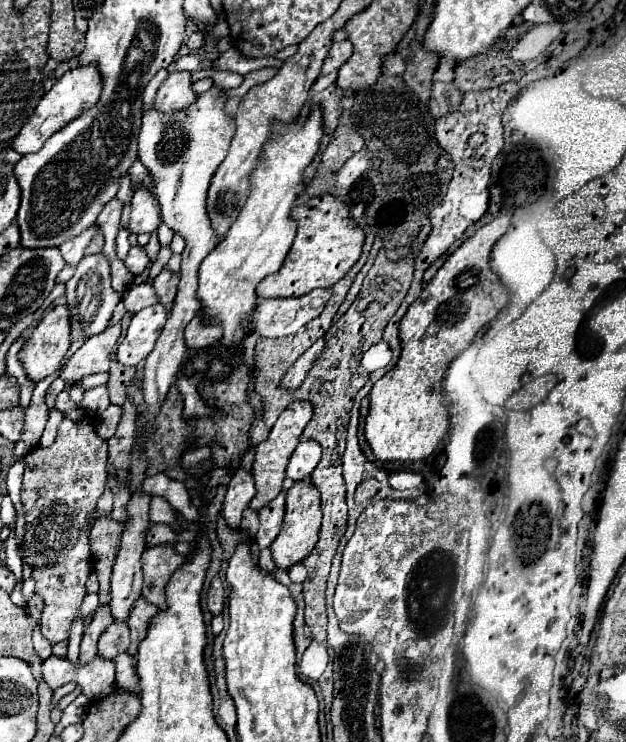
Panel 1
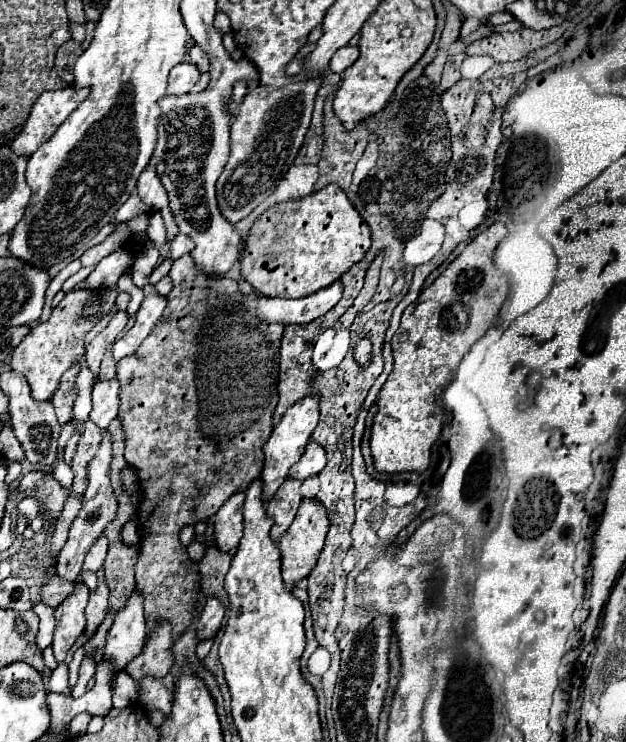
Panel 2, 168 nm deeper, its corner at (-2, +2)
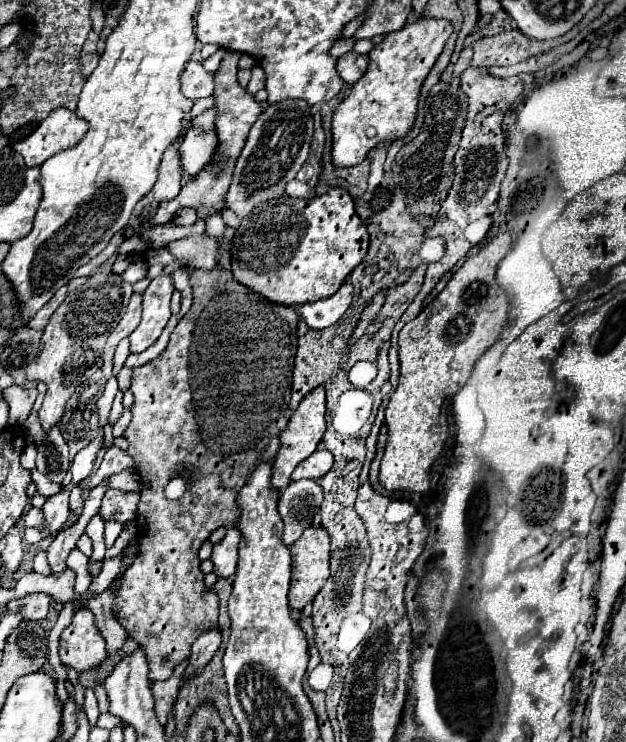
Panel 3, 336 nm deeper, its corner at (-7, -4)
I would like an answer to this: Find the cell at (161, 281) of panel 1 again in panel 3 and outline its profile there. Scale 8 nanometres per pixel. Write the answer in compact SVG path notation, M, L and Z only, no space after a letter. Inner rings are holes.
M194 269L190 273L190 285L192 285L192 293L194 293L194 301L192 301L192 309L178 321L174 333L170 335L168 347L152 361L148 361L142 367L134 367L132 369L132 385L130 391L134 393L134 405L130 407L132 411L132 421L128 425L128 429L124 431L124 439L128 441L128 455L134 459L134 471L140 475L140 483L142 483L142 491L140 491L140 503L138 503L138 513L136 513L136 539L138 539L138 557L134 559L132 567L126 571L126 575L122 577L122 585L116 591L116 601L114 601L114 615L120 621L120 625L128 631L130 637L134 637L146 651L146 659L150 665L150 679L166 679L170 677L172 669L190 655L190 647L194 643L194 639L212 629L218 623L218 595L208 589L204 585L204 573L200 571L200 559L198 559L198 549L200 545L210 537L212 531L216 531L218 527L230 527L234 525L234 521L238 521L240 517L240 509L236 507L236 497L238 497L238 489L242 489L242 485L246 485L246 481L250 479L250 473L260 465L260 463L270 463L278 449L280 449L280 433L284 431L286 423L288 423L288 403L290 403L290 391L292 391L292 367L294 367L294 353L296 353L296 325L298 325L298 315L294 311L294 307L286 307L286 305L278 305L278 303L270 303L268 299L264 299L262 295L250 291L248 287L244 287L242 283L238 283L232 277L232 271L226 269L212 269L212 271L202 271L202 269ZM208 307L208 321L202 323L202 331L198 329L200 325L200 317L204 313L204 309ZM172 477L182 477L186 481L186 493L182 495L182 499L178 501L168 501L164 497L164 487Z

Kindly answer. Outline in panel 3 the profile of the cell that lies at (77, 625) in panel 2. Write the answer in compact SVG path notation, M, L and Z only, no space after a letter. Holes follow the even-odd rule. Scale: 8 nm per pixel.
M88 607L74 613L72 623L60 635L60 659L76 671L86 671L106 659L106 641L100 635Z

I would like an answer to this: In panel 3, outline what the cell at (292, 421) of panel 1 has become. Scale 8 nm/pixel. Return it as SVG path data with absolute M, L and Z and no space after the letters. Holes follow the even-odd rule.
M316 387L314 391L310 391L302 399L302 403L298 405L298 409L290 417L286 429L282 431L282 435L280 435L280 443L282 445L280 445L280 451L278 451L276 459L274 459L274 463L272 463L272 489L276 489L278 493L282 493L282 491L288 489L288 485L292 481L290 477L292 477L296 465L302 463L306 457L310 457L316 451L318 443L322 441L324 431L326 431L324 411L326 411L326 391L322 387Z

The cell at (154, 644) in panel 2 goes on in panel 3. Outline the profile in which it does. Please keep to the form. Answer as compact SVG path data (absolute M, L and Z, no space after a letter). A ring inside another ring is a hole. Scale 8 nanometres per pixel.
M184 659L178 667L174 667L174 673L166 679L166 681L152 681L152 695L154 695L154 711L158 721L164 725L168 713L172 711L176 697L178 697L178 689L180 689L180 677L186 669L186 663L190 659Z

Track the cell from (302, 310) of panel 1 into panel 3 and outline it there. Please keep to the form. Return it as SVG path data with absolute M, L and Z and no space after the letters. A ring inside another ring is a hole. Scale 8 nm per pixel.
M344 283L328 299L306 303L306 305L298 305L296 313L298 313L300 319L306 321L306 325L310 329L326 329L326 327L334 325L346 313L350 303L352 303L352 285Z

